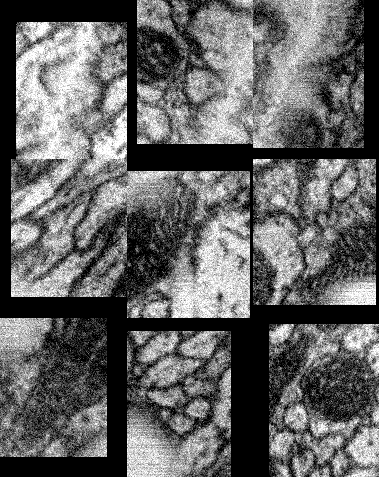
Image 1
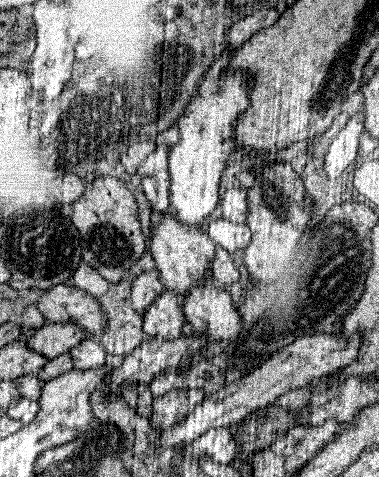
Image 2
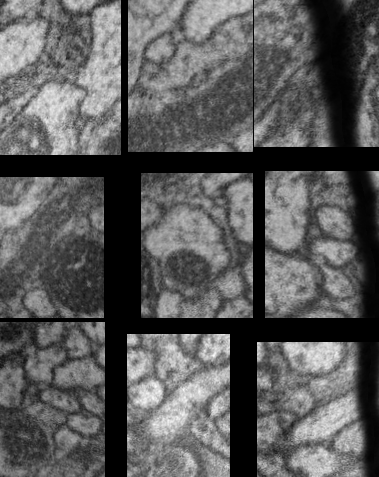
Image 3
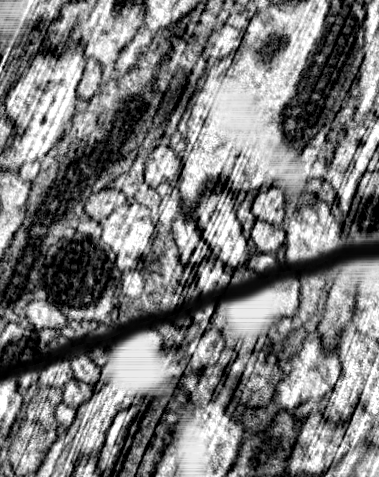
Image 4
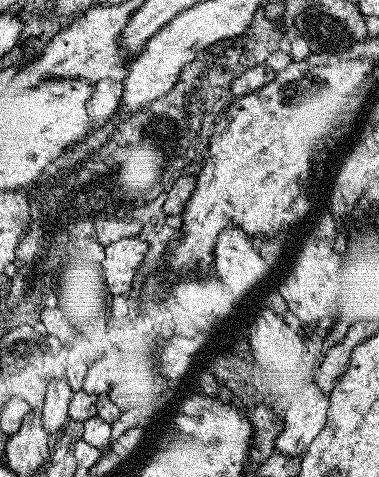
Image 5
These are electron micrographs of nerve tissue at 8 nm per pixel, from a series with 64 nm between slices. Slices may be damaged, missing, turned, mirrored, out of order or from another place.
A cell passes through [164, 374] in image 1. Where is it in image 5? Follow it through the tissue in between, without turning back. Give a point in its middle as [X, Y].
[100, 379]

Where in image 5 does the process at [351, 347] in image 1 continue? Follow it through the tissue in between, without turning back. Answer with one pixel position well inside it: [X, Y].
[109, 231]

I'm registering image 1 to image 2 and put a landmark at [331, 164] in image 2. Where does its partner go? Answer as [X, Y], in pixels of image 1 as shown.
[358, 94]

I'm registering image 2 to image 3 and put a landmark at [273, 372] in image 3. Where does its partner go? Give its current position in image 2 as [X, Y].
[189, 348]

